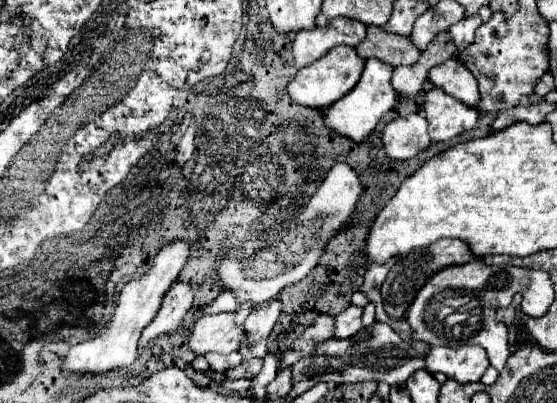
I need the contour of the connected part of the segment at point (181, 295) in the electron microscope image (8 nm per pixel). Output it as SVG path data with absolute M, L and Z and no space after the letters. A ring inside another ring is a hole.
M174 283L168 291L168 295L164 295L162 299L162 307L156 313L154 321L142 331L140 337L140 351L144 349L144 345L148 345L150 341L162 337L162 335L172 335L174 331L180 329L184 317L188 315L188 311L192 309L192 289L186 283Z

